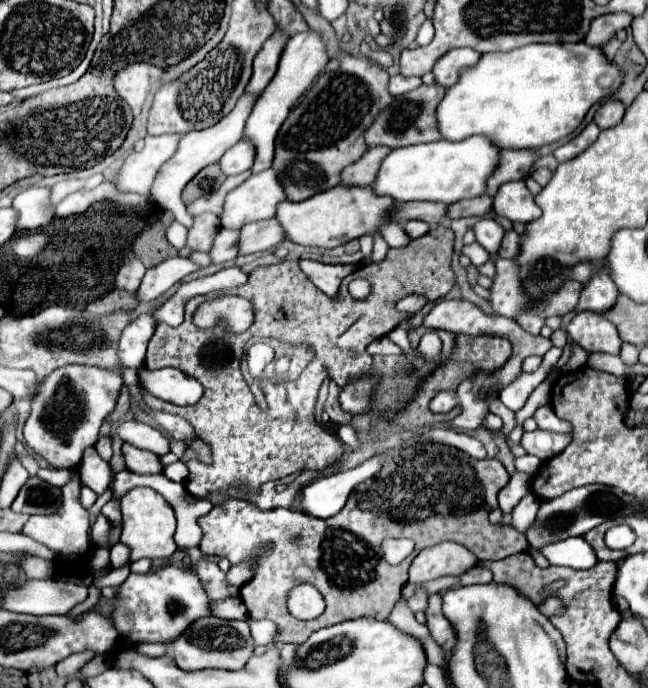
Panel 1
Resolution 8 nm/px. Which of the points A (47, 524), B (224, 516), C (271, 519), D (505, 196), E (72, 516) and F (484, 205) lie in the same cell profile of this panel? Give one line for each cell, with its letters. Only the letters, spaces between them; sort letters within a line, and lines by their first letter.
A E
B C
D
F

